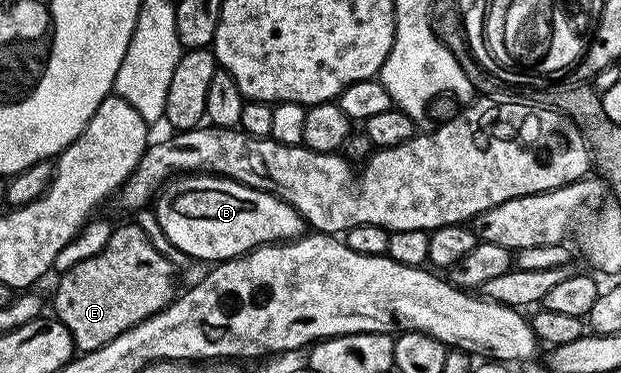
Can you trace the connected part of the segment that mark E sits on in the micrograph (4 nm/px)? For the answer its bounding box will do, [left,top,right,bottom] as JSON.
[54,223,177,353]

